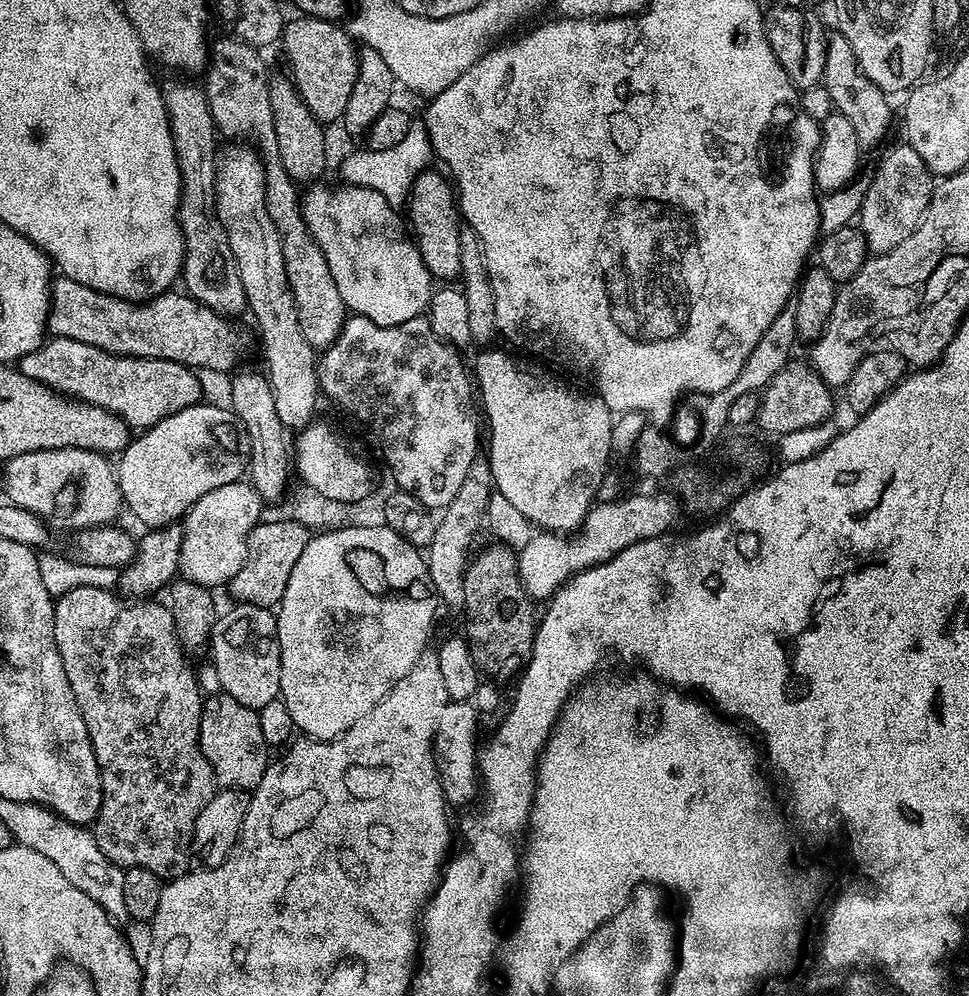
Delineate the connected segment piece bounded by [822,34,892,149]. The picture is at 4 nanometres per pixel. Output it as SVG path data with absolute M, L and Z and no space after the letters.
M839 34L828 36L826 46L826 66L824 67L824 79L822 81L826 90L830 90L835 111L842 113L852 123L858 134L861 145L865 149L876 148L888 136L892 128L892 104L889 93L883 92L860 69L860 63L856 57L856 51L846 42L846 38Z

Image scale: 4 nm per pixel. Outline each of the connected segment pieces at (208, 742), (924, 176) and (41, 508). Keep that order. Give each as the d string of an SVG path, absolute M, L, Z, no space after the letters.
M223 690L203 701L200 710L200 749L210 762L213 781L220 788L254 790L262 782L270 763L270 745L259 726L259 711L242 706L238 698L230 698Z
M900 142L884 156L884 161L876 170L876 177L867 181L865 198L858 215L858 227L864 233L869 253L887 256L922 222L926 210L930 206L934 177L928 171L926 162L918 158L918 150L914 150L907 142Z
M63 448L62 450L34 450L30 454L18 454L7 461L4 468L4 484L8 487L7 499L11 503L30 510L40 517L49 529L61 528L64 532L77 534L86 528L108 526L122 509L120 482L116 479L116 470L105 453L94 450Z

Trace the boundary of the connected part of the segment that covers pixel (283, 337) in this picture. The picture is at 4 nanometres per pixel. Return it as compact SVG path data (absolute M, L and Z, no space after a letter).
M240 142L231 146L233 148L225 152L223 149L216 166L216 213L226 230L230 250L234 250L234 258L238 262L238 274L248 299L247 311L252 312L256 328L260 331L260 344L264 347L264 360L268 363L266 375L274 390L274 410L278 410L278 418L285 428L303 430L313 423L316 403L322 400L318 352L310 346L310 342L306 342L306 334L302 334L302 326L298 326L298 310L294 306L294 294L290 290L286 262L282 258L282 242L274 226L274 218L270 218L270 210L267 209L267 174L264 172L263 159L255 147Z

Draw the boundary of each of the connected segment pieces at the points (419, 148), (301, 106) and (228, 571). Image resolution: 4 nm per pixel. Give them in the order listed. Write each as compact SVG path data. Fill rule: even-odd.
M423 126L409 127L406 138L398 142L398 146L390 146L390 150L363 150L364 152L352 152L340 164L340 172L349 184L357 184L370 190L378 190L386 202L393 206L400 206L407 201L408 193L412 190L412 184L420 177L421 172L433 163L434 153L432 142L428 137L428 131Z
M273 75L271 79L269 79L268 85L270 86L270 104L274 110L274 122L276 123L278 154L280 155L282 166L286 170L286 174L290 174L290 178L297 182L303 182L303 180L312 180L308 182L319 181L321 177L323 177L320 175L323 174L324 167L328 164L328 140L324 137L325 125L319 116L315 116L310 112L306 106L306 102L302 102L300 92L287 75Z
M248 482L218 486L218 490L210 490L210 494L202 494L202 498L198 498L198 502L192 504L187 516L182 520L184 533L180 547L179 575L185 580L201 584L204 588L216 590L221 586L228 586L235 575L243 570L247 561L247 538L262 520L260 507L262 507L260 495Z

